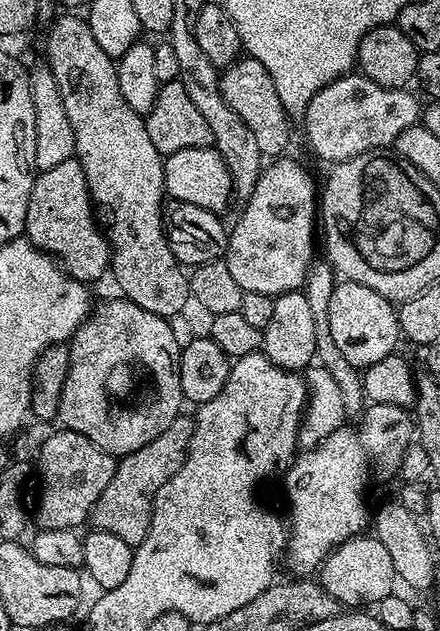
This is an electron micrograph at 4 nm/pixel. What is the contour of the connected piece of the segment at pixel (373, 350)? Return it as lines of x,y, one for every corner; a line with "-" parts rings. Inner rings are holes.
337,282
330,297
330,334
350,365
363,369
397,350
396,342
401,342
402,336
396,312
392,300
382,297
382,293
374,293
374,289
366,289
366,285

